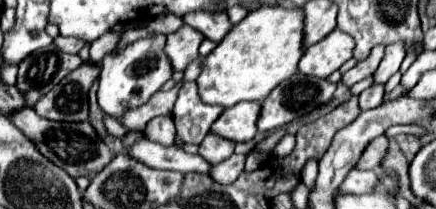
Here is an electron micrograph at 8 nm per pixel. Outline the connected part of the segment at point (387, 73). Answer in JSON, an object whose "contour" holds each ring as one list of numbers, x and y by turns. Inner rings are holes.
{"contour":[[388,45,382,63,378,65,378,69,372,75,374,85,386,85,386,81,400,69,400,63,402,63,404,55,406,55,404,45]]}

